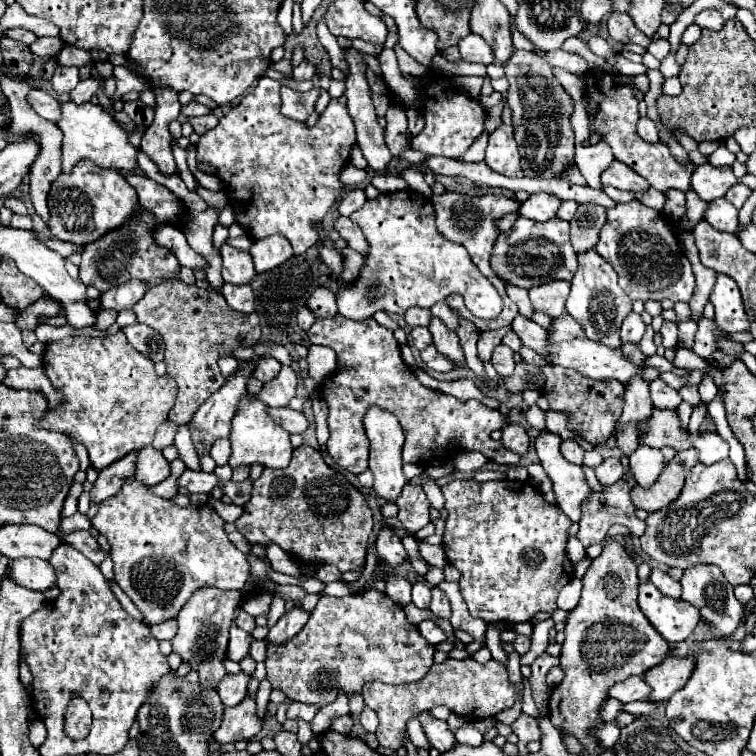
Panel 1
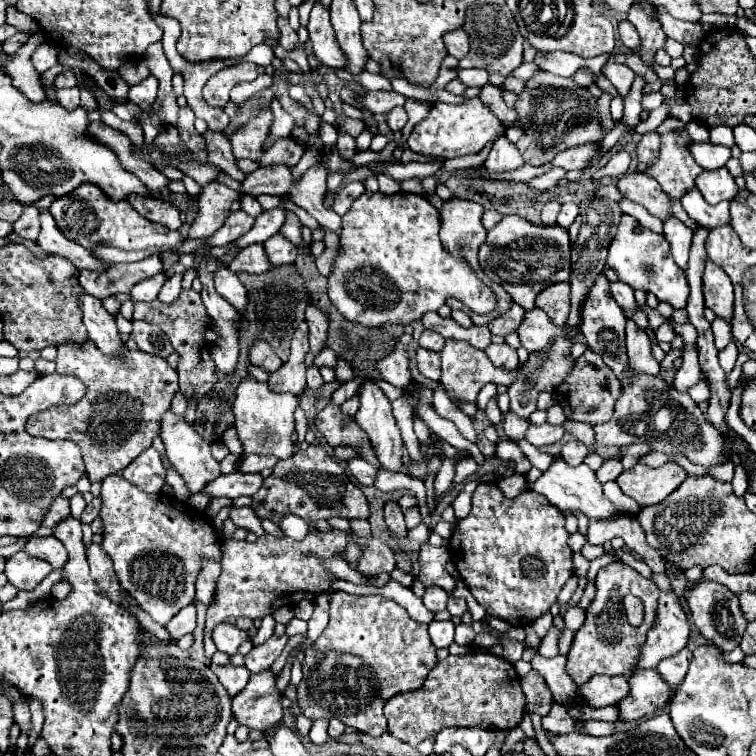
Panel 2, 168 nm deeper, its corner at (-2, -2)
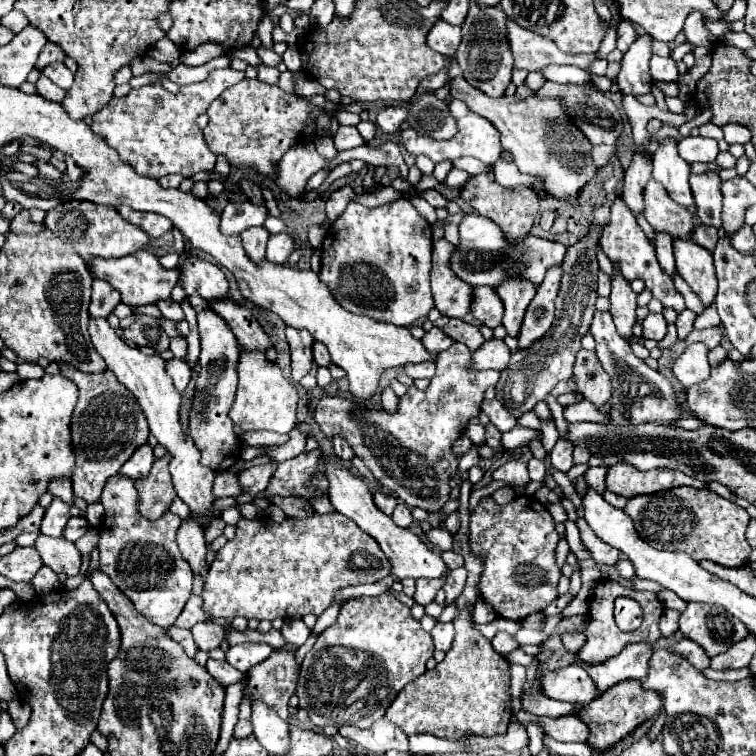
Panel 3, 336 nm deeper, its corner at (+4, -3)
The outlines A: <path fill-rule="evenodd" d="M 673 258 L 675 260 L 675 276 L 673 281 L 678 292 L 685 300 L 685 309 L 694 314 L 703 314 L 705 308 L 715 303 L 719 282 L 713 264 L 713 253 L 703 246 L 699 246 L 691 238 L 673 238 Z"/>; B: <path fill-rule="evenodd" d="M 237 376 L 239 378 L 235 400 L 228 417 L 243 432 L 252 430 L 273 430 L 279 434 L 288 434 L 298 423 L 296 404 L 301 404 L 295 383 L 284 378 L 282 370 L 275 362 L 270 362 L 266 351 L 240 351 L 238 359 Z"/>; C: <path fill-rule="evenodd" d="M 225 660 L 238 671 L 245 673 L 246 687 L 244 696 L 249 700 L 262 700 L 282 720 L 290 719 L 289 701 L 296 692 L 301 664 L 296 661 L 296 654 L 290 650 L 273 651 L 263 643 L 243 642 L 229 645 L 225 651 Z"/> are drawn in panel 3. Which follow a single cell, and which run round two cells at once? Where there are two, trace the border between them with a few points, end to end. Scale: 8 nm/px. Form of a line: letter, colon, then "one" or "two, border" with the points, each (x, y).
A: two, border (677, 270), (677, 273), (706, 307)
B: one
C: two, border (272, 650), (264, 659), (256, 663), (245, 673)

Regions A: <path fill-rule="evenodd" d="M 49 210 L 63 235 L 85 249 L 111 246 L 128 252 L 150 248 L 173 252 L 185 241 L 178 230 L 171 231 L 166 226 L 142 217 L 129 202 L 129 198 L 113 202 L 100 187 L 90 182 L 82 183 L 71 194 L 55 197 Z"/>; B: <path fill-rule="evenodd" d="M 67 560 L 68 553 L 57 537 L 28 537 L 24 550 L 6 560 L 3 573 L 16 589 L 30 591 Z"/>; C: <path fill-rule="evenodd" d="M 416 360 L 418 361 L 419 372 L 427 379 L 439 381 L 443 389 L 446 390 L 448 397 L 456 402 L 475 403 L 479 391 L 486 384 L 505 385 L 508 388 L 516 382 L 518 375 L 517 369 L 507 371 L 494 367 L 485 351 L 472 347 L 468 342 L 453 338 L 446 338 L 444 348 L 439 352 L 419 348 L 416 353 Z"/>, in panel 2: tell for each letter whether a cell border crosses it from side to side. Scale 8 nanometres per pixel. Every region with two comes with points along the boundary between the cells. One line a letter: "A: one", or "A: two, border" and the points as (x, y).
A: one
B: two, border (23, 551), (43, 558), (53, 568)
C: two, border (439, 351), (440, 366), (439, 380)

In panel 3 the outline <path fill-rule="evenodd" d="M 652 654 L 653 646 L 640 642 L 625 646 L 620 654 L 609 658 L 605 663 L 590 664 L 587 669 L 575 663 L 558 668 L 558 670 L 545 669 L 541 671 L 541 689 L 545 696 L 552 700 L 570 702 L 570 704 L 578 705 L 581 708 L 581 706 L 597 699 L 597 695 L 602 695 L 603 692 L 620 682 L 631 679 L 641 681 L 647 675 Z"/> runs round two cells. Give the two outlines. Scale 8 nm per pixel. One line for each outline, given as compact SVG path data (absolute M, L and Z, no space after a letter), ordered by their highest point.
M634 643L625 646L620 654L605 663L588 665L587 673L597 685L597 695L625 680L641 681L647 675L652 654L651 644Z
M575 663L558 670L541 671L540 683L545 696L580 708L597 699L597 685L588 676L587 669Z

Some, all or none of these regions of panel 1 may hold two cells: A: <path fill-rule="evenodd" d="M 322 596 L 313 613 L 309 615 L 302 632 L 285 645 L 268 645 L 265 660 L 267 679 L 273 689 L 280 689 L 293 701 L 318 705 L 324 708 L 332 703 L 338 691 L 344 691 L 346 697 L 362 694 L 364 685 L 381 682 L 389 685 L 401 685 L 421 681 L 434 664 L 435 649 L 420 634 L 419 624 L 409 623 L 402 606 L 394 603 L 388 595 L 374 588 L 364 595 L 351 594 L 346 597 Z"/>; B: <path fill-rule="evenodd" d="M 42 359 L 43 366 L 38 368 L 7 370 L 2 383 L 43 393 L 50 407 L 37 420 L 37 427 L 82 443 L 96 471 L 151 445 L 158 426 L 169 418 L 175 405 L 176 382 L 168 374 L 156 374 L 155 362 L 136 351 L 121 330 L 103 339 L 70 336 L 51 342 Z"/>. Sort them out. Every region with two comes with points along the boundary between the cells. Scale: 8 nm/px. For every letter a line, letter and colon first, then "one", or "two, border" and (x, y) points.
A: one
B: two, border (43, 366), (43, 371), (51, 386), (62, 398), (59, 403), (50, 407)

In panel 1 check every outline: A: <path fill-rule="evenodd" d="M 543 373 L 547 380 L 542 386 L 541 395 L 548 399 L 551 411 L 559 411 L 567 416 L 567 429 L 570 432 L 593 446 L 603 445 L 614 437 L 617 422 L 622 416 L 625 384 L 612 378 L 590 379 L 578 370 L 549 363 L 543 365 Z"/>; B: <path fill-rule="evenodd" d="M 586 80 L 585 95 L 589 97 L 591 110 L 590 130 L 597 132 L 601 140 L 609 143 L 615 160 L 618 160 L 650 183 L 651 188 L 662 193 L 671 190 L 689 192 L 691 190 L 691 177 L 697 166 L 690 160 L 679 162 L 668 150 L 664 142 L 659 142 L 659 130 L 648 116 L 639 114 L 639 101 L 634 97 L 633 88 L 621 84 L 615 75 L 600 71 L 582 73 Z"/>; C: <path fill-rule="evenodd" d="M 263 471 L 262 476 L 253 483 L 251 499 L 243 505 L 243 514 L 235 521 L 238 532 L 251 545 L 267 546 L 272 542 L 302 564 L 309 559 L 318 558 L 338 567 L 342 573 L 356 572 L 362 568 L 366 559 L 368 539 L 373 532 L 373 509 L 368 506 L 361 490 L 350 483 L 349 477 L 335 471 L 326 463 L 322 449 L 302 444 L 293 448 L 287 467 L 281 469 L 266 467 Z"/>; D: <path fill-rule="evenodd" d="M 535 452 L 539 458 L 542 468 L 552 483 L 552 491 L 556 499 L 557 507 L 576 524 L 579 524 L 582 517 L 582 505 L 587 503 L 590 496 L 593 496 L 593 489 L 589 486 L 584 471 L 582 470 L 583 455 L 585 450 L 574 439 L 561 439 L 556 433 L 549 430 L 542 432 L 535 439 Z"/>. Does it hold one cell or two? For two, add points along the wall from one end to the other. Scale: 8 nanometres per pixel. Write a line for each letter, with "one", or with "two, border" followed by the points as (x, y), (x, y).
A: one
B: two, border (641, 116), (636, 123), (637, 133), (648, 142), (658, 142)
C: one
D: two, border (562, 439), (560, 442), (561, 454), (566, 459), (580, 466)

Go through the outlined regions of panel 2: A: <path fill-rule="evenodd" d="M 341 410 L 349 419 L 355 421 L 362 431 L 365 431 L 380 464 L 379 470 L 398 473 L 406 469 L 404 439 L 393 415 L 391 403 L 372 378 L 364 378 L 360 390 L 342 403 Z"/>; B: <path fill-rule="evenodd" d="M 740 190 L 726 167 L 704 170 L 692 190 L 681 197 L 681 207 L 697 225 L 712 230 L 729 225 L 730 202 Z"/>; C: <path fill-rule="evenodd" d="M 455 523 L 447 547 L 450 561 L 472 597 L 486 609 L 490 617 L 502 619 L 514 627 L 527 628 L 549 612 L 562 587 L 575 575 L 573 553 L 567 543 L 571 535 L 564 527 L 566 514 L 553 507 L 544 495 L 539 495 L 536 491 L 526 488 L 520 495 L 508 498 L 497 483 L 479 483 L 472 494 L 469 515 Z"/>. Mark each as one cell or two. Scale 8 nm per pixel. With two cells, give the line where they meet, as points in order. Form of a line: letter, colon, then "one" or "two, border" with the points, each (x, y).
A: two, border (360, 390), (359, 405), (354, 419)
B: two, border (696, 186), (701, 196), (711, 204), (721, 201), (729, 202)
C: one

